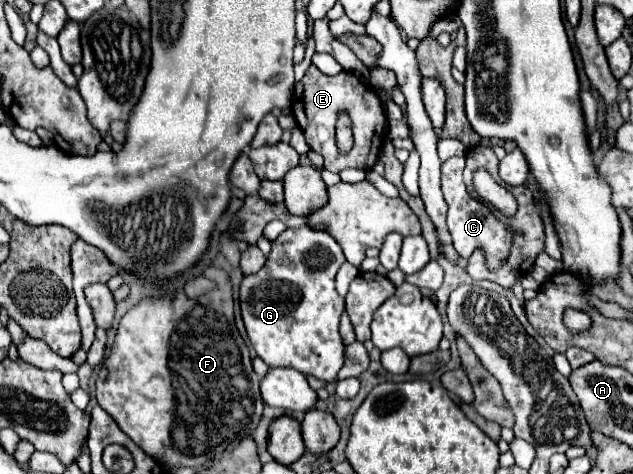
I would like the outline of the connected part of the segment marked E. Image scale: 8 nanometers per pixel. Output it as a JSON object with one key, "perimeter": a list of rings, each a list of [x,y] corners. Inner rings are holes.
{"perimeter":[[[310,66],[300,80],[300,96],[294,96],[292,100],[292,116],[296,118],[296,124],[302,128],[308,146],[324,156],[324,168],[330,172],[340,172],[344,168],[360,168],[370,170],[374,162],[380,156],[382,140],[386,134],[386,116],[382,110],[382,100],[376,96],[376,92],[362,80],[356,80],[348,72],[340,72],[336,76],[322,74],[316,66]],[[340,112],[350,114],[352,128],[354,128],[354,148],[348,154],[342,154],[336,148],[334,138],[334,124]]]}

